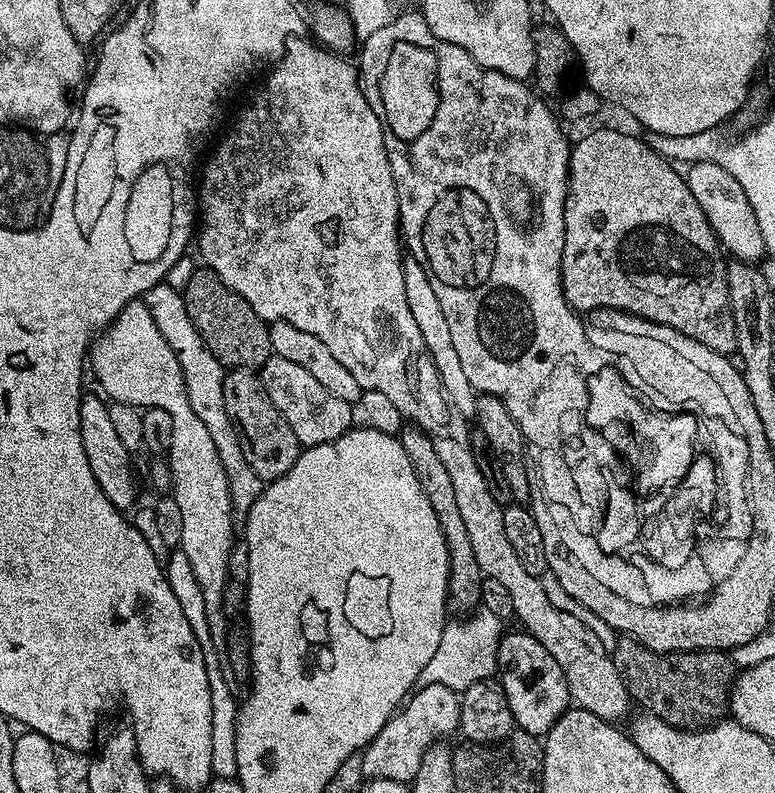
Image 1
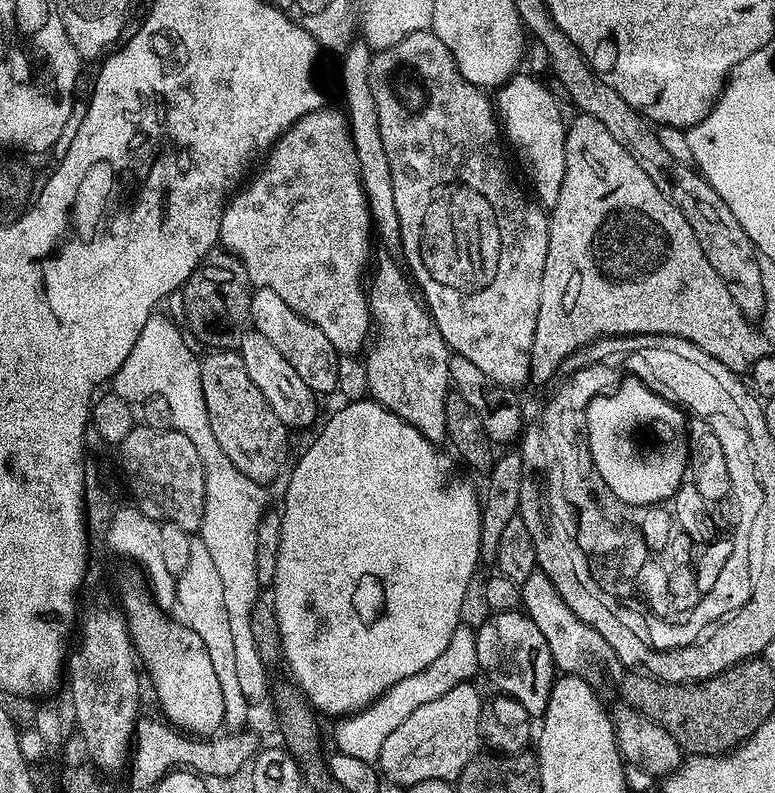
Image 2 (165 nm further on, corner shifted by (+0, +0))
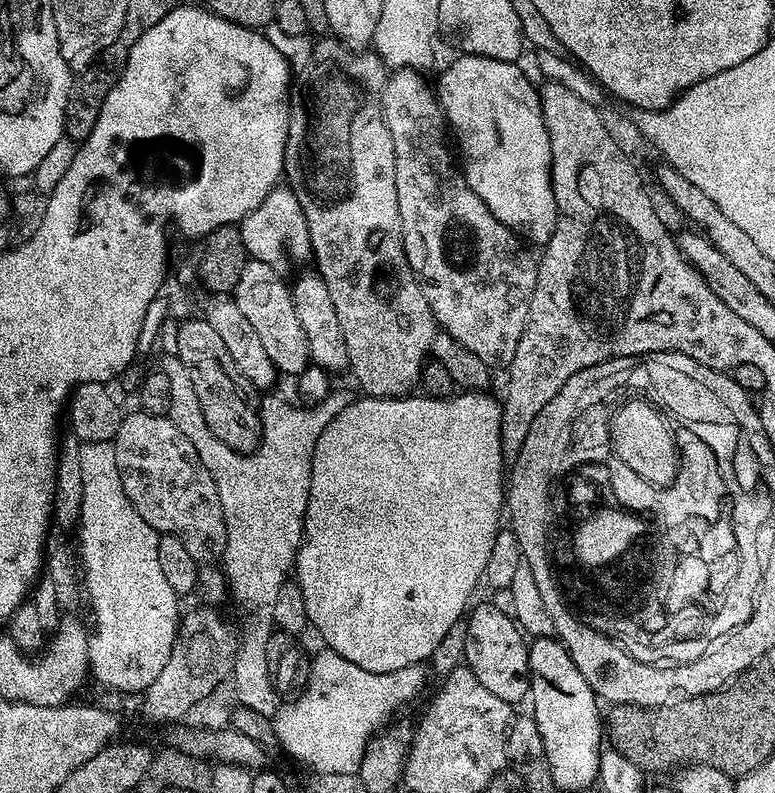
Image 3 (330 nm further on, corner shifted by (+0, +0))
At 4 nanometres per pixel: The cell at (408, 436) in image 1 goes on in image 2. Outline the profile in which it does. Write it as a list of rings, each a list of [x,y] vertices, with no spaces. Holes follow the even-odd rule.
[[[378,256],[371,265],[370,279],[366,284],[370,313],[370,343],[363,353],[362,363],[366,370],[368,396],[386,410],[398,414],[398,418],[402,418],[410,426],[414,426],[414,430],[418,430],[428,440],[443,441],[447,434],[445,402],[450,391],[449,346],[442,338],[438,326],[432,321],[432,315],[428,313],[421,297],[414,291],[413,283],[406,275],[405,269],[399,263],[396,265],[388,256]]]

